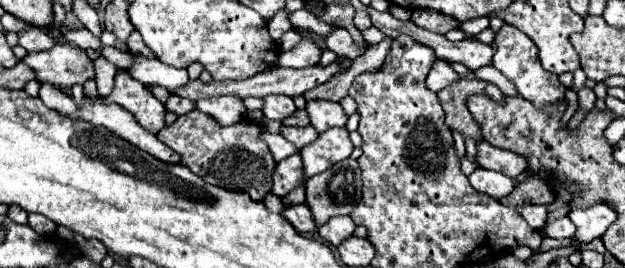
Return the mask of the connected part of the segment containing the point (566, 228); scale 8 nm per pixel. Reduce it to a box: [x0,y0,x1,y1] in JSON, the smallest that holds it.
[546,216,576,238]

